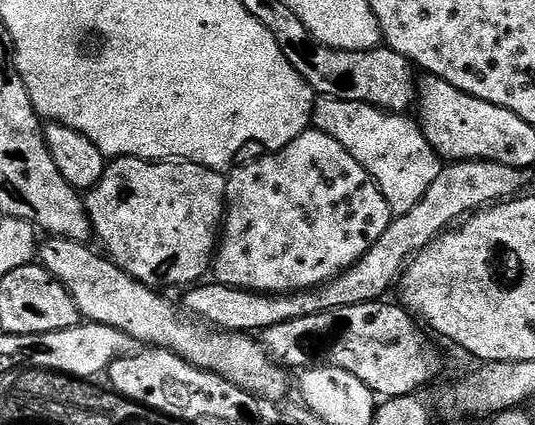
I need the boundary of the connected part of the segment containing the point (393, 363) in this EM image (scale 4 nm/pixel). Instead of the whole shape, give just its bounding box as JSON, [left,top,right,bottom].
[259,299,441,398]

